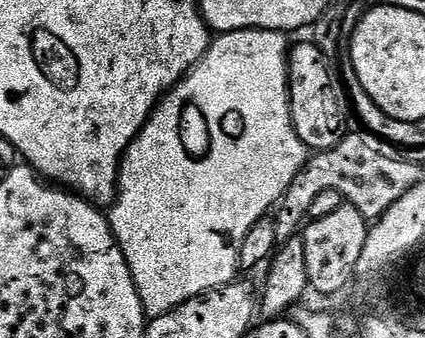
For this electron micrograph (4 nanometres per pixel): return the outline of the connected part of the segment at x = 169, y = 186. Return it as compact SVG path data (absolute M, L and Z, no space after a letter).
M241 29L235 33L215 36L211 40L209 51L162 98L158 108L150 114L146 126L139 131L138 137L122 156L122 168L118 171L118 195L108 216L114 238L118 240L118 246L124 251L124 259L132 271L132 279L138 288L147 318L153 319L171 313L188 299L199 297L201 293L221 290L222 286L231 284L237 278L234 276L240 273L239 249L245 236L258 220L267 216L281 202L282 196L289 191L289 185L305 168L308 150L300 135L296 135L296 127L290 114L290 66L286 41L287 34L267 29Z

